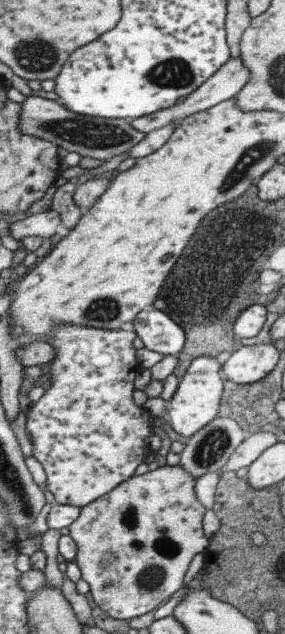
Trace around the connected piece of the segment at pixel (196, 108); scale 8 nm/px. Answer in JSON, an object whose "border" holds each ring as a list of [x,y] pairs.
{"border":[[[232,58],[228,60],[224,66],[220,67],[212,76],[209,76],[194,92],[180,101],[180,104],[174,104],[168,108],[158,110],[149,115],[144,115],[135,119],[131,119],[129,125],[138,132],[146,134],[150,130],[163,127],[170,121],[180,121],[184,117],[190,116],[195,112],[200,112],[210,108],[212,105],[218,104],[223,100],[232,98],[246,84],[249,77],[248,68],[244,67],[240,58]]]}

